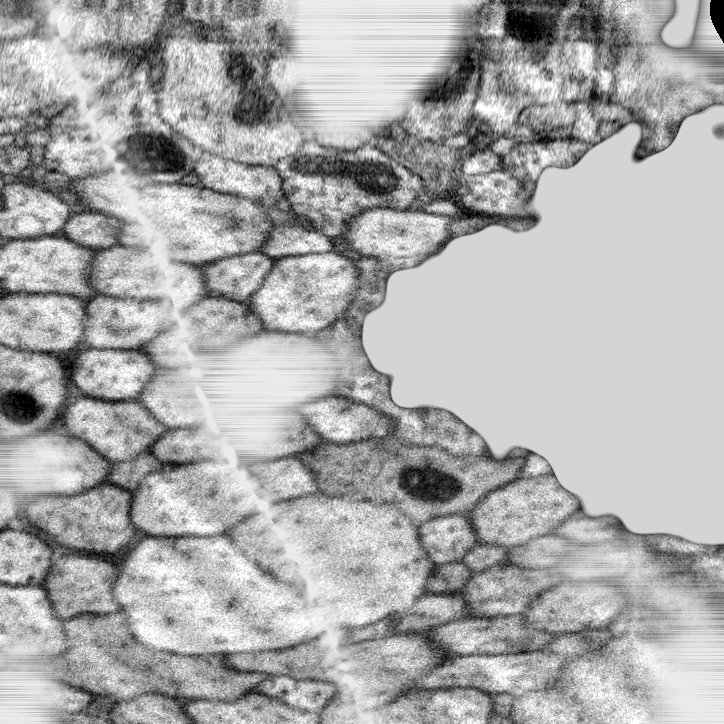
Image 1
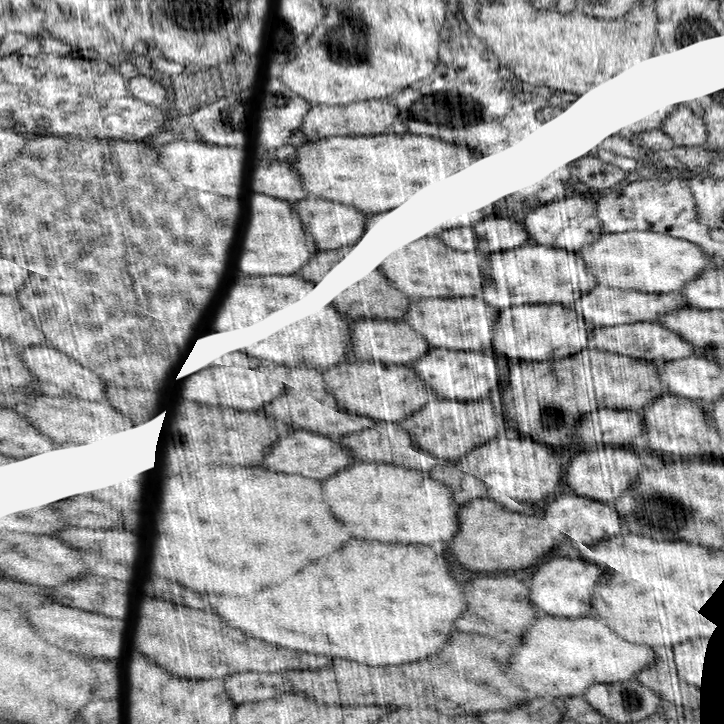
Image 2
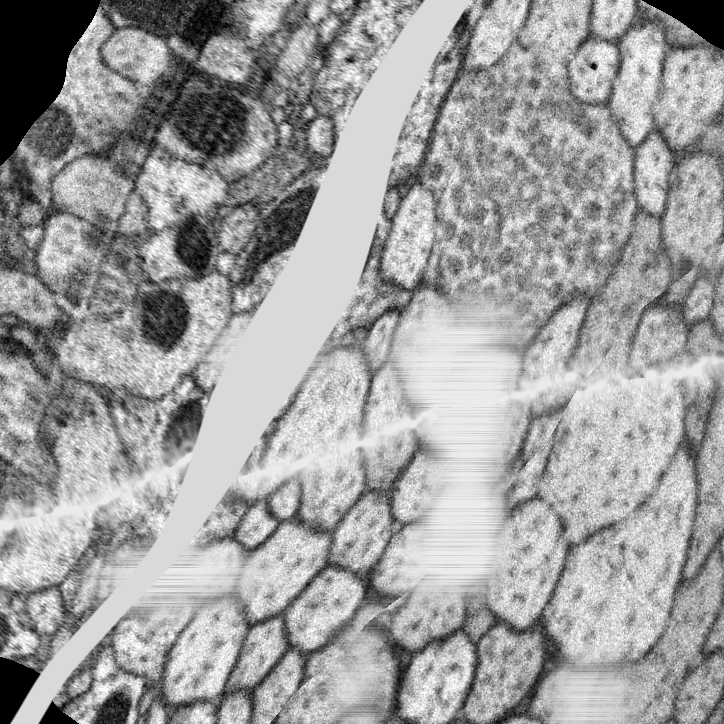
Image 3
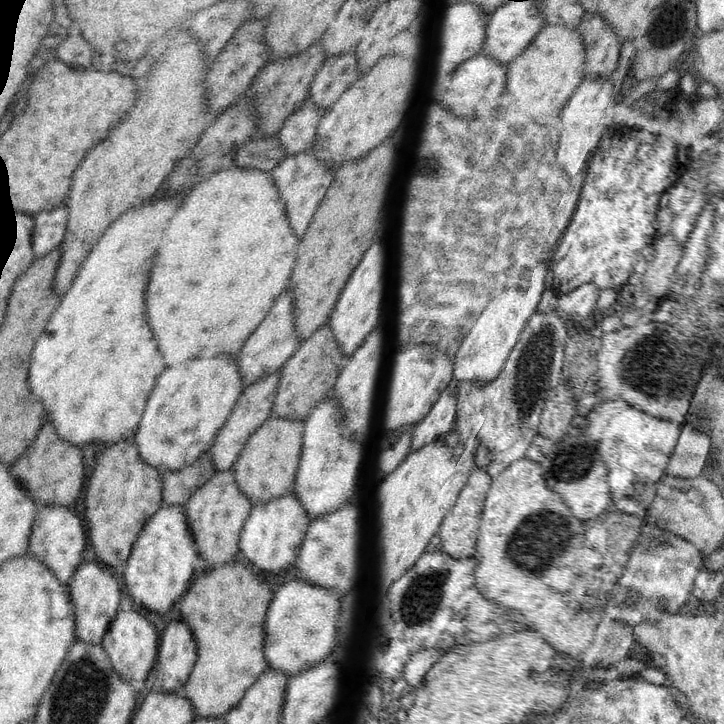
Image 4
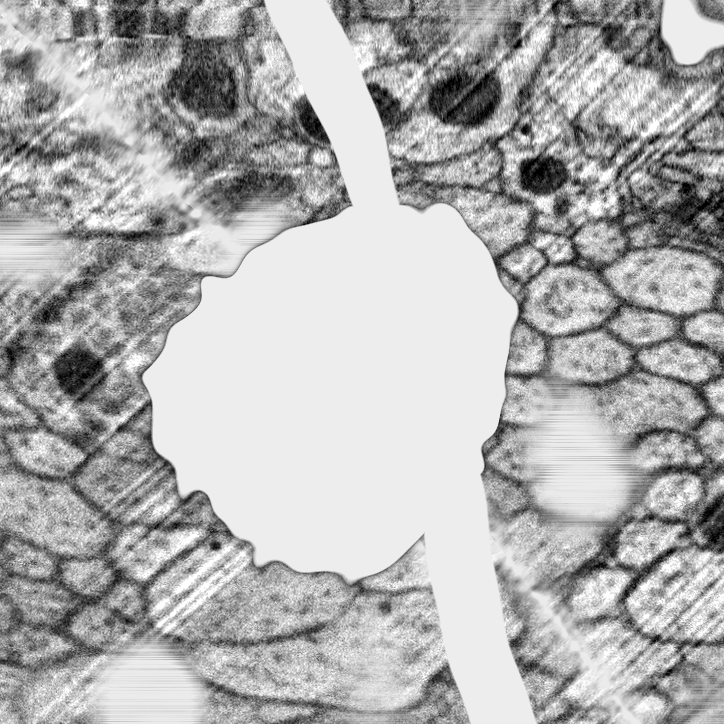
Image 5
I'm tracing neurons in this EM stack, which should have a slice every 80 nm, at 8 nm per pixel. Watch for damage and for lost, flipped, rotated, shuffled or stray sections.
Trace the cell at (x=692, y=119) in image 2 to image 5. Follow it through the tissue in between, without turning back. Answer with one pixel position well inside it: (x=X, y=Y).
(x=714, y=133)

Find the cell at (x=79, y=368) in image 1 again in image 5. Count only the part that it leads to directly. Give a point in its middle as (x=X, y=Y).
(x=515, y=399)

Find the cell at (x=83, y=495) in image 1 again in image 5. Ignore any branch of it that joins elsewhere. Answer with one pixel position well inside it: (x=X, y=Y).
(x=533, y=547)

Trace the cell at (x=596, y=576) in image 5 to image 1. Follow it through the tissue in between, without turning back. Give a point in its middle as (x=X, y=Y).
(x=15, y=558)

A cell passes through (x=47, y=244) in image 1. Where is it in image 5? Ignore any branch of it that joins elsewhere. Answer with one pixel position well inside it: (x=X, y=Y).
(x=566, y=300)

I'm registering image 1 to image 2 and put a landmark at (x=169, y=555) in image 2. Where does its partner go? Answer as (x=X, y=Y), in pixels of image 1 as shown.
(x=407, y=590)

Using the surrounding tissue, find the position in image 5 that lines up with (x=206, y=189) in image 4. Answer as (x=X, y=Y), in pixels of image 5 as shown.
(x=185, y=630)

